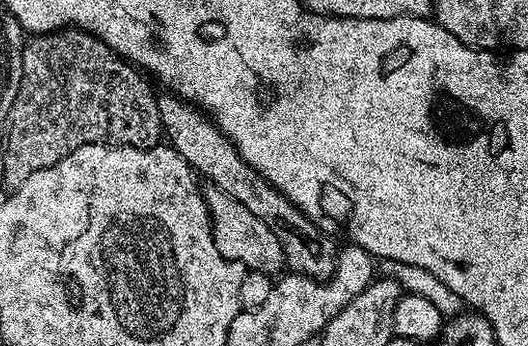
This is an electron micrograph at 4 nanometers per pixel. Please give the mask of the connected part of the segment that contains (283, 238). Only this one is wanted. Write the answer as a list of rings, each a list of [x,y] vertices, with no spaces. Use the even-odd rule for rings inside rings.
[[[170,93],[159,95],[159,112],[166,142],[190,165],[196,176],[204,180],[207,178],[210,186],[229,193],[233,201],[241,201],[241,205],[245,205],[249,213],[254,213],[260,221],[269,225],[269,229],[273,229],[277,242],[281,244],[281,253],[288,272],[321,280],[334,273],[337,246],[335,247],[334,241],[330,239],[332,236],[308,221],[297,203],[289,201],[289,197],[269,185],[269,181],[261,177],[257,169],[250,167],[241,157],[241,153],[237,153],[229,137],[221,133],[221,129],[209,116],[203,114],[200,108]]]

